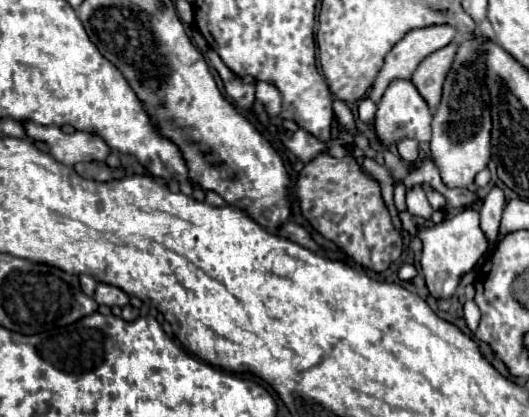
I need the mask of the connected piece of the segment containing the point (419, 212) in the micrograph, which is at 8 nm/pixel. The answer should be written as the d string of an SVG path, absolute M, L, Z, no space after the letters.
M415 185L413 189L407 191L407 211L411 215L423 217L423 219L429 219L431 213L433 213L433 209L431 209L427 197L425 197L425 191L419 185Z

